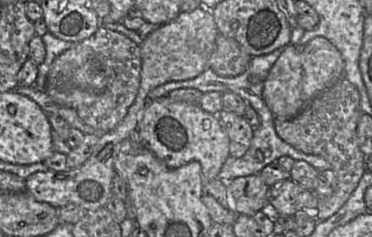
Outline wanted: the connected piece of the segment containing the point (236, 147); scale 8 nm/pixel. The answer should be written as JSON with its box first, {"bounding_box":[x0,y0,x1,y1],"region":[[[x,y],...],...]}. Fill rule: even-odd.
{"bounding_box":[218,109,254,158],"region":[[[222,109],[218,119],[229,137],[229,154],[232,157],[240,158],[249,149],[254,135],[254,128],[244,116]]]}

